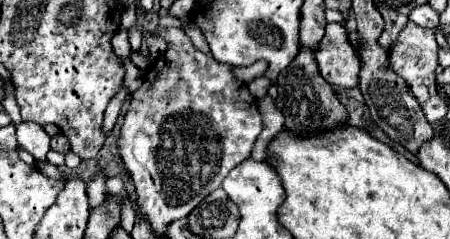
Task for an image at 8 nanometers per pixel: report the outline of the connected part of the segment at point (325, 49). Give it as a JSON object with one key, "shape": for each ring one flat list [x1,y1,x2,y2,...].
{"shape":[[328,24,314,58,320,74,328,84,340,88,354,88,358,84,360,58,348,42,348,30,342,24]]}

